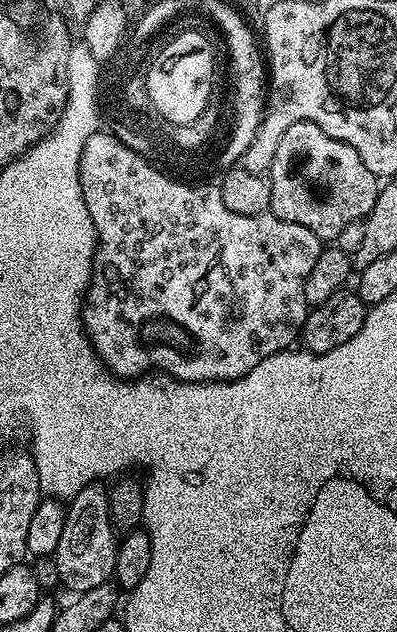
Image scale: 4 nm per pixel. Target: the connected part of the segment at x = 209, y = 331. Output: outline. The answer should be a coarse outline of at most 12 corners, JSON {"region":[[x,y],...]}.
{"region":[[92,134],[81,321],[136,379],[169,313],[234,381],[305,327],[323,242]]}

